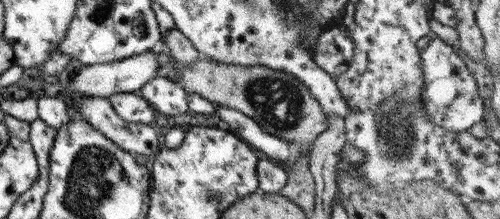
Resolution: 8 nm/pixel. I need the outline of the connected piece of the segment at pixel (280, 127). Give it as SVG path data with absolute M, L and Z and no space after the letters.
M155 49L154 53L163 77L178 83L187 94L198 93L212 103L247 115L264 133L286 140L293 153L299 151L300 146L306 146L310 151L314 138L328 127L326 114L310 95L308 87L289 73L262 65L216 64L207 58L182 64Z

